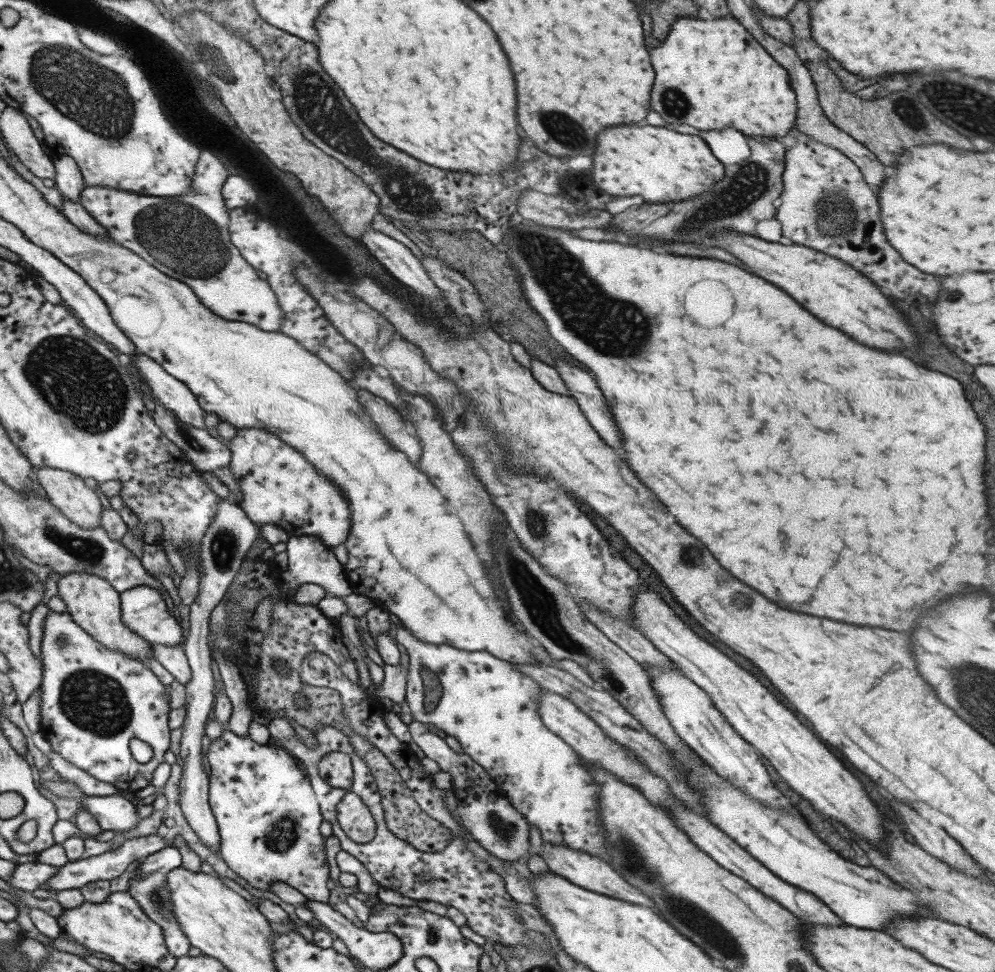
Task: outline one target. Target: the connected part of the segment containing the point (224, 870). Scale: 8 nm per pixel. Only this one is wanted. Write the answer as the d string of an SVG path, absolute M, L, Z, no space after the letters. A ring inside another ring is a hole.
M171 764L171 776L169 776L169 780L167 780L167 784L165 784L165 788L163 788L163 796L167 798L167 806L165 806L165 812L163 812L163 816L161 816L161 820L167 820L167 818L173 818L175 820L175 826L173 828L159 828L157 830L157 836L161 836L167 844L165 844L165 848L167 846L171 846L173 844L173 838L175 836L181 836L183 840L185 840L185 844L187 844L187 848L191 850L191 852L195 852L197 854L197 858L201 860L201 862L205 862L205 864L209 864L211 868L213 868L213 872L219 876L219 878L229 878L229 880L233 880L235 884L239 884L241 888L245 888L251 896L255 896L255 898L261 898L261 900L269 900L269 902L273 902L273 904L277 904L285 914L287 914L287 918L297 926L295 928L295 932L305 940L305 942L309 942L309 944L313 944L313 932L317 932L317 924L315 922L301 922L297 916L295 916L295 910L293 910L293 906L291 904L287 904L287 902L283 902L281 898L277 898L271 890L259 890L259 888L253 888L249 882L245 882L243 878L239 878L223 860L221 860L221 854L215 854L215 852L211 852L211 850L207 850L203 844L199 844L199 838L197 838L197 834L191 830L191 828L187 828L189 824L185 822L185 818L183 818L183 814L181 814L181 808L179 808L179 780L181 780L181 774L183 774L183 768L179 766L179 764Z

